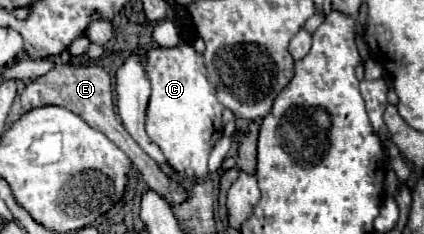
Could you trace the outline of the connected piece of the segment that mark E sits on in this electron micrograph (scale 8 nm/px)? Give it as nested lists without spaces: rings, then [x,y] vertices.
[[[58,62],[54,70],[36,78],[34,82],[30,82],[22,92],[22,108],[26,112],[40,108],[40,106],[62,106],[62,108],[68,108],[70,112],[78,114],[92,128],[100,130],[104,136],[108,136],[118,148],[122,148],[130,156],[132,164],[138,168],[138,172],[142,174],[142,178],[150,190],[162,194],[166,200],[170,200],[174,204],[178,204],[186,198],[186,188],[178,180],[170,180],[168,176],[164,176],[160,172],[160,168],[156,166],[156,162],[146,152],[142,152],[142,148],[130,138],[130,134],[124,130],[122,122],[116,118],[114,100],[112,100],[112,82],[110,82],[110,76],[100,66],[94,66],[94,64],[74,66],[74,64]]]

